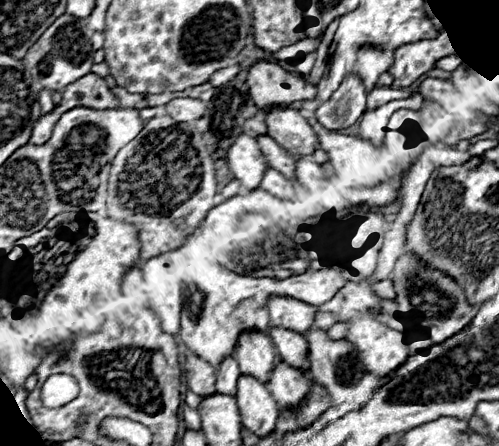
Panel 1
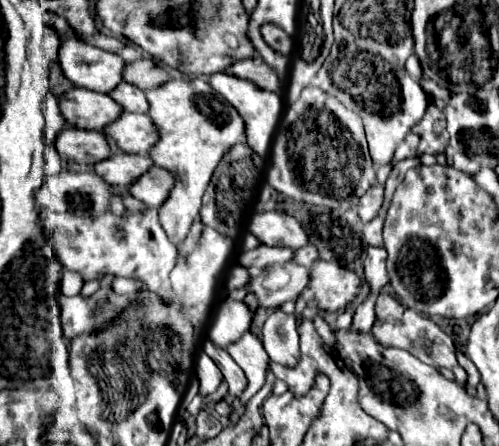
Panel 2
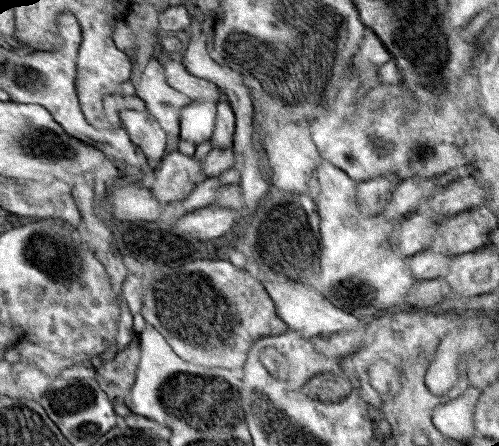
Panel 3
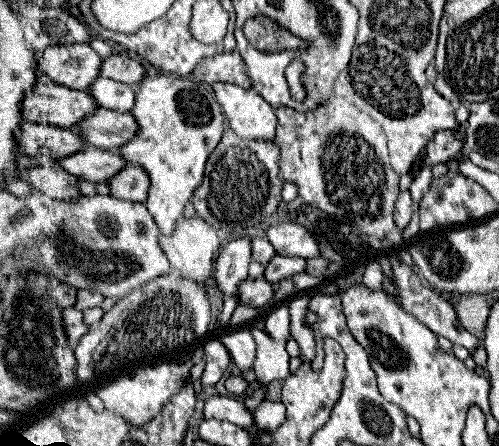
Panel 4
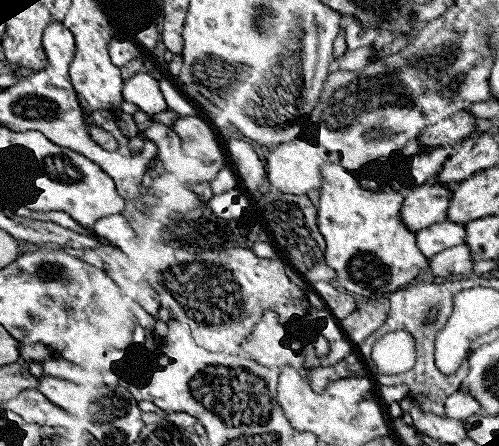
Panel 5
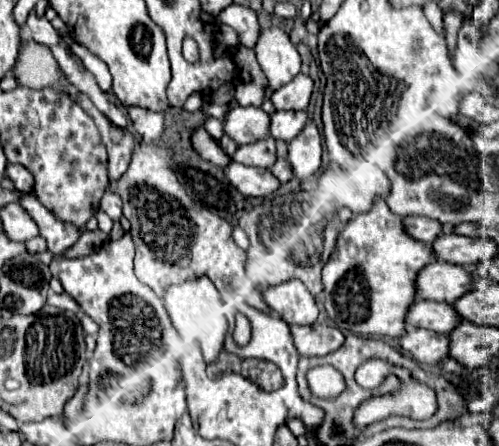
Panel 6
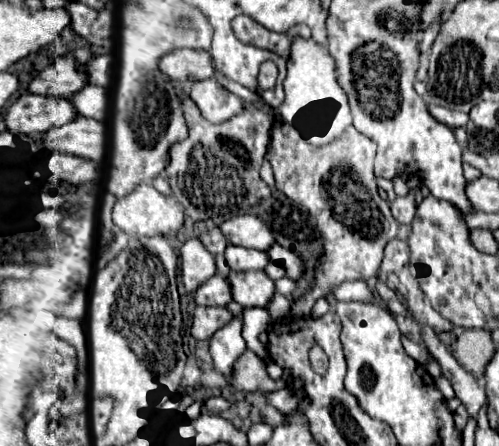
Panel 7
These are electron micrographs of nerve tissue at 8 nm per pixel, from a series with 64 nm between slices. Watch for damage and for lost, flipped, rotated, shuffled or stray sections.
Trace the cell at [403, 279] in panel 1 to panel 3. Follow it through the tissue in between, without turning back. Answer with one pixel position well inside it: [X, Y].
[371, 50]

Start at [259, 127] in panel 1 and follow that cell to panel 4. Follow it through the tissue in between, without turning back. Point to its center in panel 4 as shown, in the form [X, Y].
[318, 266]

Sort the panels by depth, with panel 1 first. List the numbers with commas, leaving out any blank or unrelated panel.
1, 2, 3, 4, 5, 6, 7

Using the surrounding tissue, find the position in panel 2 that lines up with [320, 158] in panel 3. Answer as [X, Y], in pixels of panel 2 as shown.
[177, 245]

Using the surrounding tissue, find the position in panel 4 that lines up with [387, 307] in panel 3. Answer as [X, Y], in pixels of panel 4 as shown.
[177, 79]

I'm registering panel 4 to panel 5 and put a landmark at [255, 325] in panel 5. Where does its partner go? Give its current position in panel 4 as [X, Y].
[331, 127]

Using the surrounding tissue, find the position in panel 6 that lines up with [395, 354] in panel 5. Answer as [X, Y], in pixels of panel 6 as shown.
[322, 385]

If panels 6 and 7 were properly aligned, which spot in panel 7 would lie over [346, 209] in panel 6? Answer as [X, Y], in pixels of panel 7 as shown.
[162, 195]

